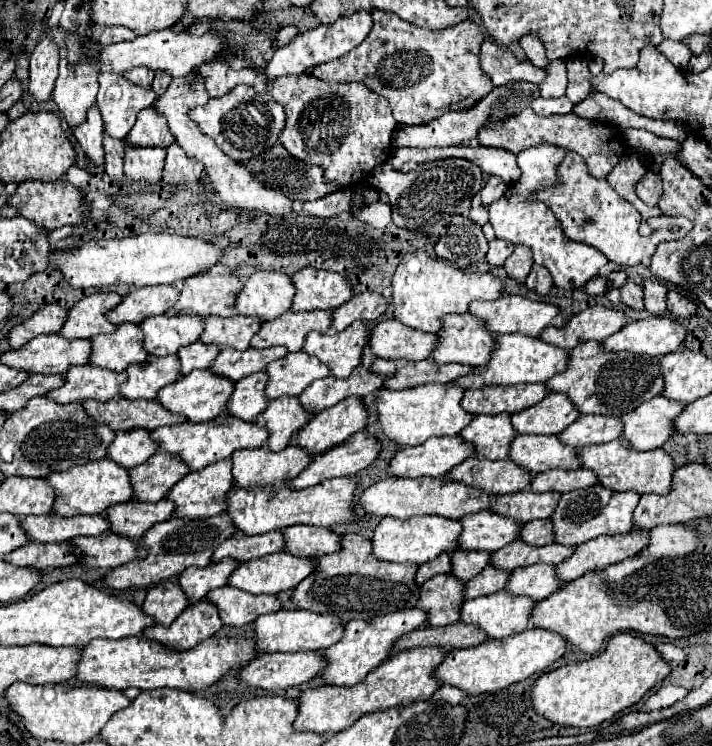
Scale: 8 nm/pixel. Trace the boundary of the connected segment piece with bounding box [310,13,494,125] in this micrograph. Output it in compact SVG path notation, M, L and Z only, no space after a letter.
M372 13L374 27L370 35L358 45L358 49L352 49L350 53L330 61L322 63L310 69L310 73L322 81L358 81L364 83L370 91L382 95L388 99L394 119L402 125L424 125L448 111L460 111L460 109L470 109L474 107L480 99L484 99L492 89L490 77L482 71L478 63L478 51L484 41L482 29L472 23L472 21L462 21L460 25L454 25L450 29L442 31L430 31L430 29L420 29L414 27L400 17L394 17L392 13Z

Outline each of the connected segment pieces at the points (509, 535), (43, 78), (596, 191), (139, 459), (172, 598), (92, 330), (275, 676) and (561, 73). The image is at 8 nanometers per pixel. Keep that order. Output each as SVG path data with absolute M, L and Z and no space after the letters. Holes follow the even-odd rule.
M482 511L476 515L466 515L460 519L462 537L460 549L488 551L494 553L504 545L516 541L522 531L522 523L512 517L502 517L492 511Z
M44 37L30 57L28 89L36 101L48 101L58 77L58 47L50 37Z
M568 151L568 155L564 157L562 165L558 167L558 185L554 185L554 189L544 189L538 191L536 197L540 201L544 201L556 215L556 219L562 225L562 231L568 239L578 241L578 243L586 243L590 247L596 247L598 251L602 251L608 261L616 263L618 267L634 267L640 265L644 257L652 257L658 243L662 241L672 241L672 239L682 239L684 235L688 235L688 231L694 227L690 219L686 217L652 217L646 223L650 227L654 227L654 233L650 237L642 237L638 233L638 227L642 223L640 213L626 201L622 199L606 179L594 179L588 173L588 167L584 163L584 159L574 153ZM668 227L680 227L678 231L670 231Z
M132 429L132 431L118 431L114 445L110 445L108 457L116 463L132 469L144 463L158 451L158 443L152 439L150 431L146 429Z
M164 581L148 591L142 609L160 625L170 625L188 605L190 601L186 593L182 593L180 585L176 581Z
M94 293L80 299L70 311L66 325L60 329L68 339L90 339L100 333L114 333L116 325L106 319L106 313L116 309L122 301L116 293Z
M320 651L314 653L262 653L240 675L242 681L260 689L288 689L318 677L326 667Z
M556 59L546 67L546 79L540 83L540 93L544 99L566 95L566 61Z

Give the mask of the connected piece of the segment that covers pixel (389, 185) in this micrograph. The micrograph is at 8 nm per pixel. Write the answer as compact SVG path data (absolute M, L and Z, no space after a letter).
M442 159L426 165L418 165L418 169L410 173L400 173L392 169L390 163L378 165L368 177L368 183L378 191L386 191L392 205L392 221L404 229L416 229L424 233L442 233L454 215L464 215L470 209L474 199L472 191L480 191L482 203L490 205L500 199L506 191L506 183L500 177L490 177L482 187L482 171L466 159Z

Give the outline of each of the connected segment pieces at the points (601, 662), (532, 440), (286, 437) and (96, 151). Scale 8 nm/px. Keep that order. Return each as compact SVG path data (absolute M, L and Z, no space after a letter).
M618 633L594 659L544 673L532 685L532 703L534 709L552 723L596 727L636 705L656 683L666 679L670 671L670 665L662 655L658 655L652 643L646 643L642 637L632 633Z
M518 435L510 447L510 459L530 473L582 467L578 449L564 445L558 435Z
M278 397L270 401L266 411L256 417L256 425L270 431L270 439L266 445L272 451L280 451L290 445L290 439L298 433L298 429L312 421L314 415L314 411L304 409L298 397Z
M92 105L88 115L86 115L86 121L76 125L74 137L78 139L80 147L84 149L84 153L88 155L88 159L94 165L104 165L102 131L104 131L104 123L102 123L102 117L100 117L100 111L98 111L96 105Z

